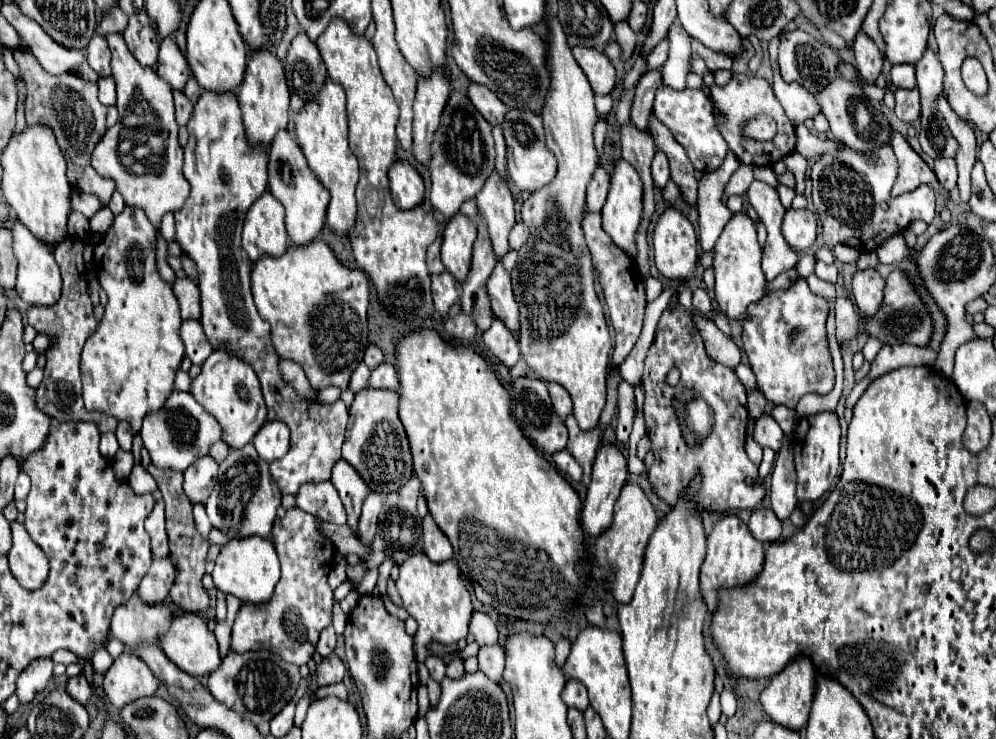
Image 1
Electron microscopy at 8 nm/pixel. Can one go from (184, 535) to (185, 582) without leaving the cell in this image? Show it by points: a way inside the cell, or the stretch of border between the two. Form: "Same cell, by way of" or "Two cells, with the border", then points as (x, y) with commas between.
Same cell, by way of (181, 559)

